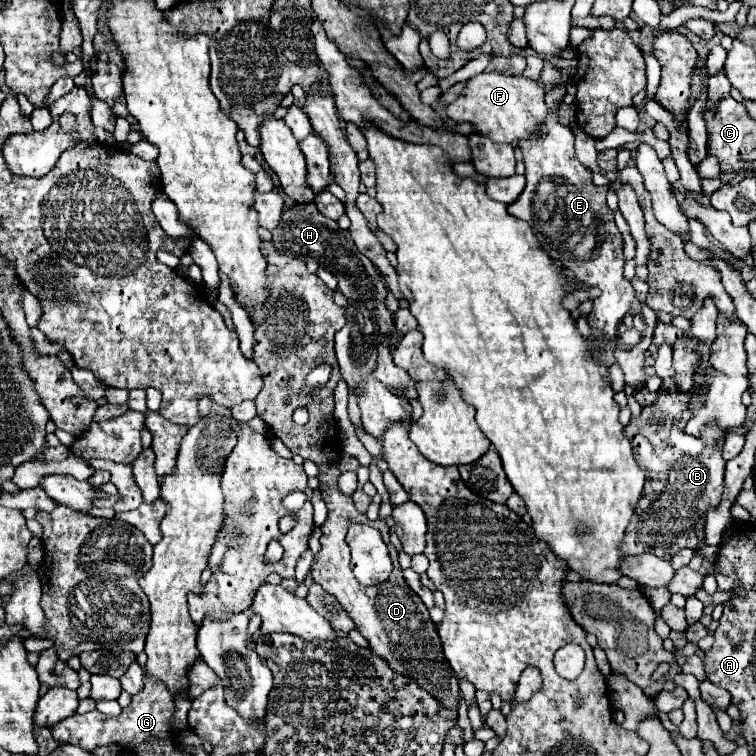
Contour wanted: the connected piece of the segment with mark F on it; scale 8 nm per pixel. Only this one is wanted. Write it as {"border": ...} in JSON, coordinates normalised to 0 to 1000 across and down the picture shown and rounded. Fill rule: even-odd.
{"border":[[[631,98],[618,108],[618,116],[610,130],[604,130],[591,143],[591,153],[602,164],[623,164],[626,175],[660,188],[684,188],[684,185],[705,185],[716,177],[716,164],[724,156],[724,138],[718,132],[718,116],[697,106],[694,101],[663,101],[652,98]]]}

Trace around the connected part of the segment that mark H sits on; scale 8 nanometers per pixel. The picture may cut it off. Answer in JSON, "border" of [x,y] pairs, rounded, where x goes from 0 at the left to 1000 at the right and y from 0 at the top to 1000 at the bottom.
{"border":[[[390,270],[388,275],[377,278],[372,296],[361,304],[361,323],[369,333],[380,339],[419,344],[425,354],[433,354],[448,370],[448,386],[459,394],[462,405],[459,429],[443,442],[446,481],[462,519],[475,524],[478,503],[483,503],[483,497],[496,487],[501,450],[509,450],[509,444],[522,434],[515,410],[509,407],[512,384],[507,378],[504,362],[488,347],[488,341],[472,331],[472,325],[462,315],[462,307],[451,304],[438,288],[425,286],[417,270]]]}

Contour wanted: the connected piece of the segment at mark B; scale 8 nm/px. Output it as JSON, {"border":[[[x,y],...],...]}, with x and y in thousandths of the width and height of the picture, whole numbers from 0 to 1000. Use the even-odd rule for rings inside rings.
{"border":[[[880,500],[872,524],[866,534],[853,537],[848,550],[837,550],[832,563],[827,563],[827,577],[837,590],[840,608],[843,614],[853,622],[853,646],[851,653],[840,669],[840,680],[835,683],[835,690],[827,701],[827,712],[821,717],[821,730],[840,735],[851,730],[861,730],[877,741],[885,741],[890,733],[896,733],[901,725],[922,725],[922,709],[919,709],[919,690],[925,688],[927,677],[935,677],[940,669],[948,669],[954,664],[954,651],[956,651],[956,624],[959,624],[959,608],[954,606],[954,585],[946,585],[948,574],[956,579],[956,569],[946,566],[930,566],[927,577],[909,577],[903,571],[903,563],[911,558],[914,545],[911,545],[911,532],[914,532],[914,519],[901,519],[893,511],[893,500]],[[869,556],[877,556],[874,563],[869,563]]]}

